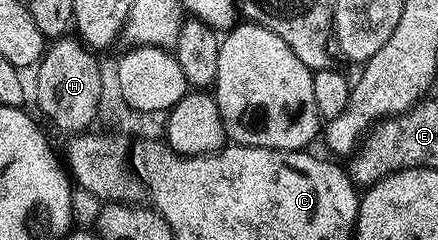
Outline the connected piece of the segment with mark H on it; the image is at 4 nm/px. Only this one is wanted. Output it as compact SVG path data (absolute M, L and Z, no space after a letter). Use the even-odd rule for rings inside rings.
M60 36L46 48L34 74L34 93L39 109L64 133L82 133L99 114L100 91L106 88L97 55L81 38Z

